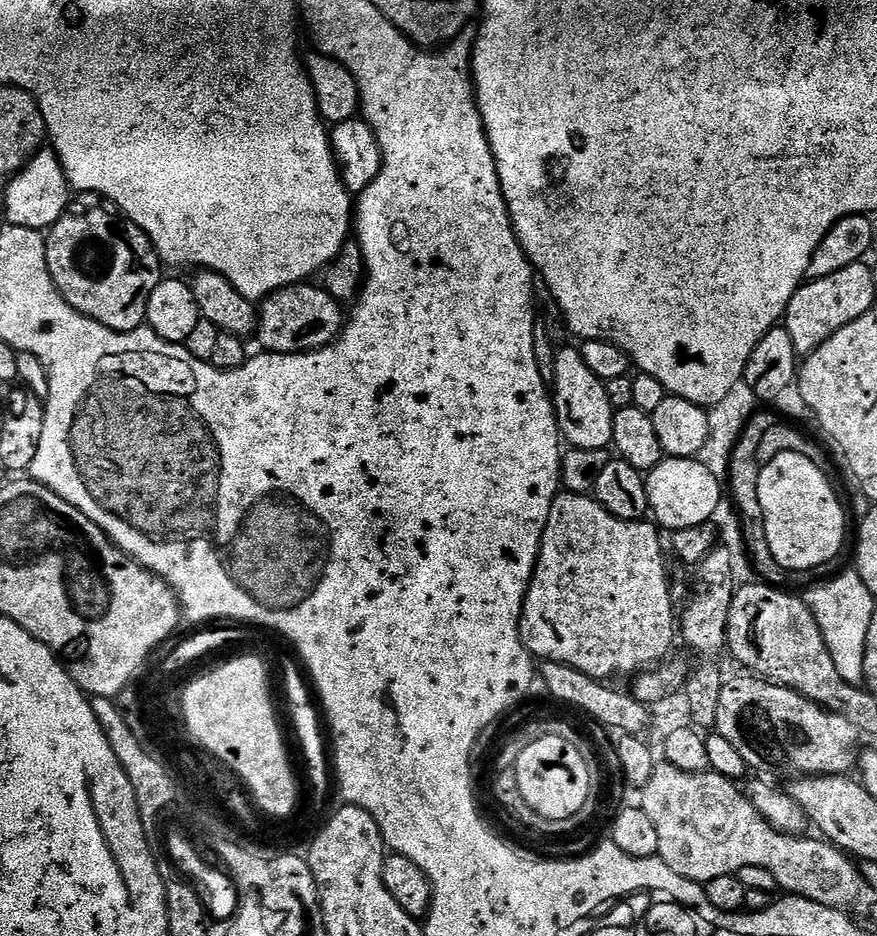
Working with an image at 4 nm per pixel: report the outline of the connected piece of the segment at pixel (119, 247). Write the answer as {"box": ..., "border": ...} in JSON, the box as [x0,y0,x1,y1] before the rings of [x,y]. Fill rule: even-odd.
{"box":[44,212,162,332],"border":[[[84,212],[81,216],[72,216],[65,214],[52,228],[46,232],[44,245],[46,246],[46,262],[50,274],[56,283],[56,289],[64,295],[66,302],[70,306],[74,306],[74,310],[78,310],[84,316],[89,316],[91,320],[96,320],[102,326],[113,328],[115,332],[132,332],[135,328],[145,327],[148,318],[148,303],[150,302],[150,294],[154,294],[154,286],[158,286],[162,279],[162,261],[160,255],[154,250],[154,246],[150,242],[150,238],[138,225],[133,224],[127,218],[121,218],[119,215],[111,216],[108,212]]]}

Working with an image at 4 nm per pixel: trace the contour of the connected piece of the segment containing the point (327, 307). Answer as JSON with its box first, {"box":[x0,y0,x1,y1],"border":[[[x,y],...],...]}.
{"box":[254,283,346,354],"border":[[[315,283],[291,284],[267,296],[258,308],[258,323],[254,333],[264,352],[298,354],[316,352],[340,339],[346,323],[346,308],[329,294],[327,287],[315,288]]]}

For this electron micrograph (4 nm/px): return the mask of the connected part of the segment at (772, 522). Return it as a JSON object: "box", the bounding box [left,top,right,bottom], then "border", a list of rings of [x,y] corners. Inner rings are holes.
{"box":[758,452,844,574],"border":[[[787,452],[763,465],[758,478],[770,552],[782,567],[799,574],[830,563],[844,548],[844,508],[820,467],[802,454]]]}

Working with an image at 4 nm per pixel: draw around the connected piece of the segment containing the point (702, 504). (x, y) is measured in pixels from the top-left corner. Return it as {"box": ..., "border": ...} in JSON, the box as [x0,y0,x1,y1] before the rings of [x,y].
{"box":[646,456,722,530],"border":[[[686,456],[666,458],[646,476],[650,512],[661,529],[675,530],[711,521],[722,501],[722,484],[699,459]]]}

